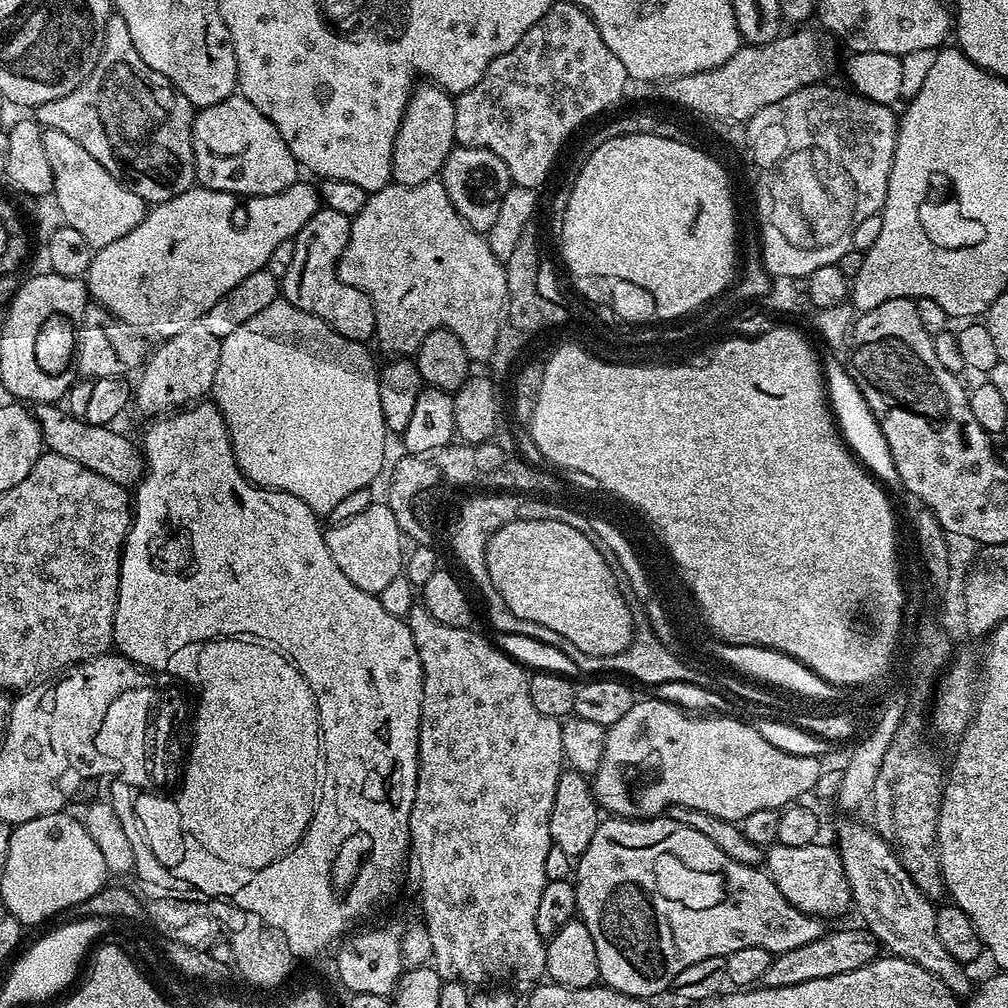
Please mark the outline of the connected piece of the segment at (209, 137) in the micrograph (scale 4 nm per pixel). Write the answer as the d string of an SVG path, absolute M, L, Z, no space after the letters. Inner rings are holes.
M233 94L214 106L199 109L192 127L192 141L199 187L247 198L278 194L286 186L297 183L298 165L294 154L282 142L276 124L245 96Z

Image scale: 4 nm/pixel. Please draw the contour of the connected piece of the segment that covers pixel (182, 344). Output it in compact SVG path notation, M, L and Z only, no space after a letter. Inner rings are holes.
M201 322L186 326L182 334L174 334L169 340L163 341L156 353L147 357L142 371L139 373L140 381L134 384L134 408L145 412L148 418L159 418L169 415L179 409L187 408L197 402L203 401L212 391L214 374L218 374L218 358L220 357L221 337L210 334Z

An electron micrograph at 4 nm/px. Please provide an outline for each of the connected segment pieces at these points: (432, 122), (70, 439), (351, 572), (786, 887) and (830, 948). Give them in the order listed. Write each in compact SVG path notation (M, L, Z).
M431 82L413 87L412 97L408 99L408 105L392 147L392 180L395 183L418 186L422 182L439 177L446 158L456 144L455 109L455 99L443 88Z
M59 403L36 404L34 415L38 426L42 430L44 447L49 452L58 454L62 458L70 458L70 462L78 462L94 474L102 474L110 478L110 482L132 486L139 481L146 465L142 459L141 449L132 440L127 440L117 429L102 424L90 424L68 414Z
M373 502L356 517L350 517L341 524L332 524L324 533L324 541L334 562L338 562L338 570L342 570L342 574L346 574L346 578L350 578L358 590L378 594L393 578L401 575L406 544L394 512L386 502Z
M823 842L806 846L786 846L775 843L766 852L766 871L778 890L798 910L807 916L840 916L853 907L850 882L844 873L842 858L835 847Z
M863 927L840 928L837 932L828 930L814 942L806 942L806 946L798 946L789 952L779 953L773 959L770 970L766 970L762 984L766 988L794 986L798 982L810 982L814 978L830 978L834 974L846 974L877 959L876 948L878 949L876 937Z

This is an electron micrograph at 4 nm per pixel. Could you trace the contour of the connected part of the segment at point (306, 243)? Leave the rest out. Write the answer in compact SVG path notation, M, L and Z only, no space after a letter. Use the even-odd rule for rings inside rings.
M320 207L314 218L310 218L310 222L306 222L306 226L302 226L296 235L294 259L290 262L290 270L286 270L282 277L282 296L298 306L298 310L306 310L306 314L329 324L338 334L351 340L368 342L376 335L374 306L362 290L346 286L346 282L342 282L336 273L336 264L340 261L342 250L346 250L351 229L349 216Z

